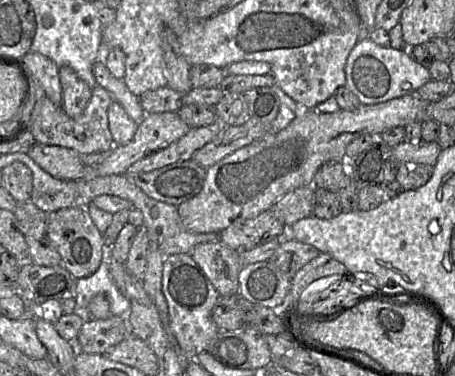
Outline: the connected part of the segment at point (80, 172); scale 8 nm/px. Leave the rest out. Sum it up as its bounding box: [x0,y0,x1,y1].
[27,143,89,180]

